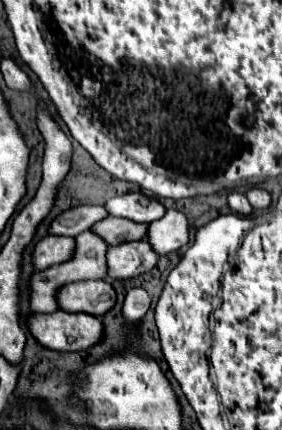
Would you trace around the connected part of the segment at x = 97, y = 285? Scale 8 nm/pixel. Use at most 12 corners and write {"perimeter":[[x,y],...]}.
{"perimeter":[[105,280],[57,290],[65,312],[105,314],[115,290]]}

